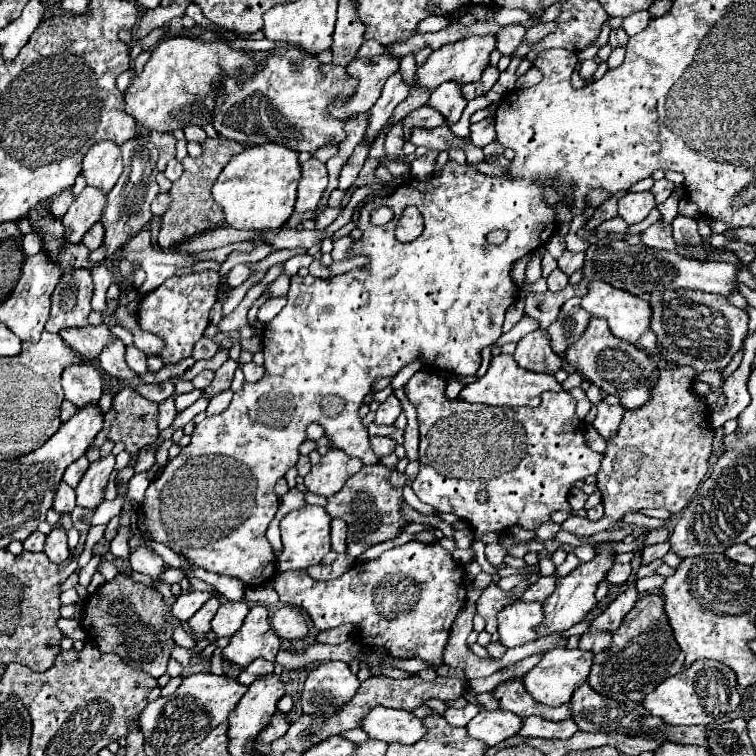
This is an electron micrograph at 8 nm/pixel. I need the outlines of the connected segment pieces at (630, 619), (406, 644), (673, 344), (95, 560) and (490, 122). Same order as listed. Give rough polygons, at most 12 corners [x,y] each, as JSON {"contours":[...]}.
{"contours":[[[644,594],[612,646],[594,656],[588,684],[642,702],[684,670],[662,612]],[[438,542],[276,572],[318,630],[442,666],[466,578]],[[698,290],[650,294],[660,354],[724,372],[748,314]],[[92,557],[78,574],[80,585],[88,586],[100,560]],[[493,118],[470,126],[470,139],[484,148],[496,139]]]}

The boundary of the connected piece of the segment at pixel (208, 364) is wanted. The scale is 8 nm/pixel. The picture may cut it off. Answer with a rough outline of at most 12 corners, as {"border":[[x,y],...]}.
{"border":[[220,350],[212,359],[197,361],[176,378],[191,381],[205,369],[218,370],[229,358]]}

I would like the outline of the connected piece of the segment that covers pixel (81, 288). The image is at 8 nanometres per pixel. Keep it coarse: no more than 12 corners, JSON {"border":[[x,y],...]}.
{"border":[[62,270],[48,332],[86,326],[90,270]]}

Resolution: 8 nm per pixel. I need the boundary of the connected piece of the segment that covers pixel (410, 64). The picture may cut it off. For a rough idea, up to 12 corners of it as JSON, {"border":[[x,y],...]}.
{"border":[[414,56],[400,58],[400,72],[412,86],[416,72]]}

